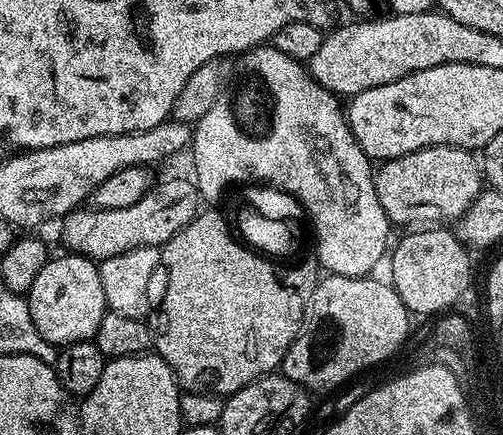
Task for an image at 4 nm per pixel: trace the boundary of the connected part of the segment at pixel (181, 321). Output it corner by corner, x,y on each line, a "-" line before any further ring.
219,210
200,211
162,245
161,268
164,273
167,271
167,285
163,297
157,300
151,335
154,355
170,366
180,389
214,392
226,398
282,365
289,346
305,323
307,305
321,279
321,265
315,258
287,264
291,262
276,262
259,255
237,238
228,217
226,220
215,211

